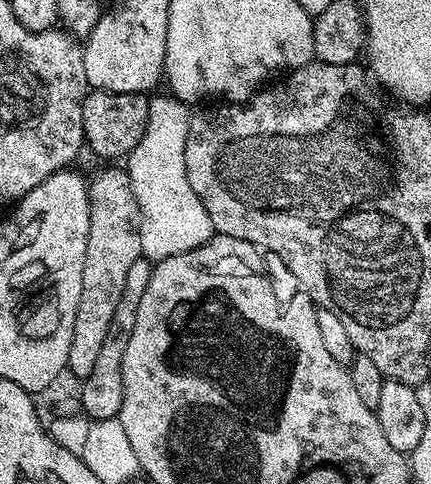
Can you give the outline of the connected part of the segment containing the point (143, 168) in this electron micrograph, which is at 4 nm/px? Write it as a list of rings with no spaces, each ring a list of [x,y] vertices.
[[[150,97],[147,132],[143,132],[143,140],[127,155],[131,188],[141,213],[141,252],[150,260],[194,250],[215,234],[207,208],[203,208],[195,188],[191,188],[191,180],[187,180],[185,149],[190,113],[190,107],[175,97]]]

